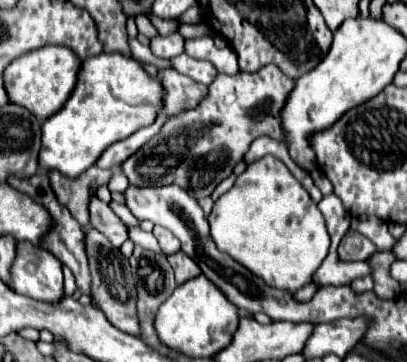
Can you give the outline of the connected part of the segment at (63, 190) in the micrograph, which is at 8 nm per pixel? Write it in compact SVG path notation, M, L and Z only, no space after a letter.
M90 167L84 171L78 179L68 179L60 175L58 171L50 171L50 185L56 193L56 199L72 213L72 217L82 225L90 225L90 215L86 211L86 203L90 203L90 195L96 195L96 189L102 185L108 185L112 179L110 169L100 169L100 167Z

